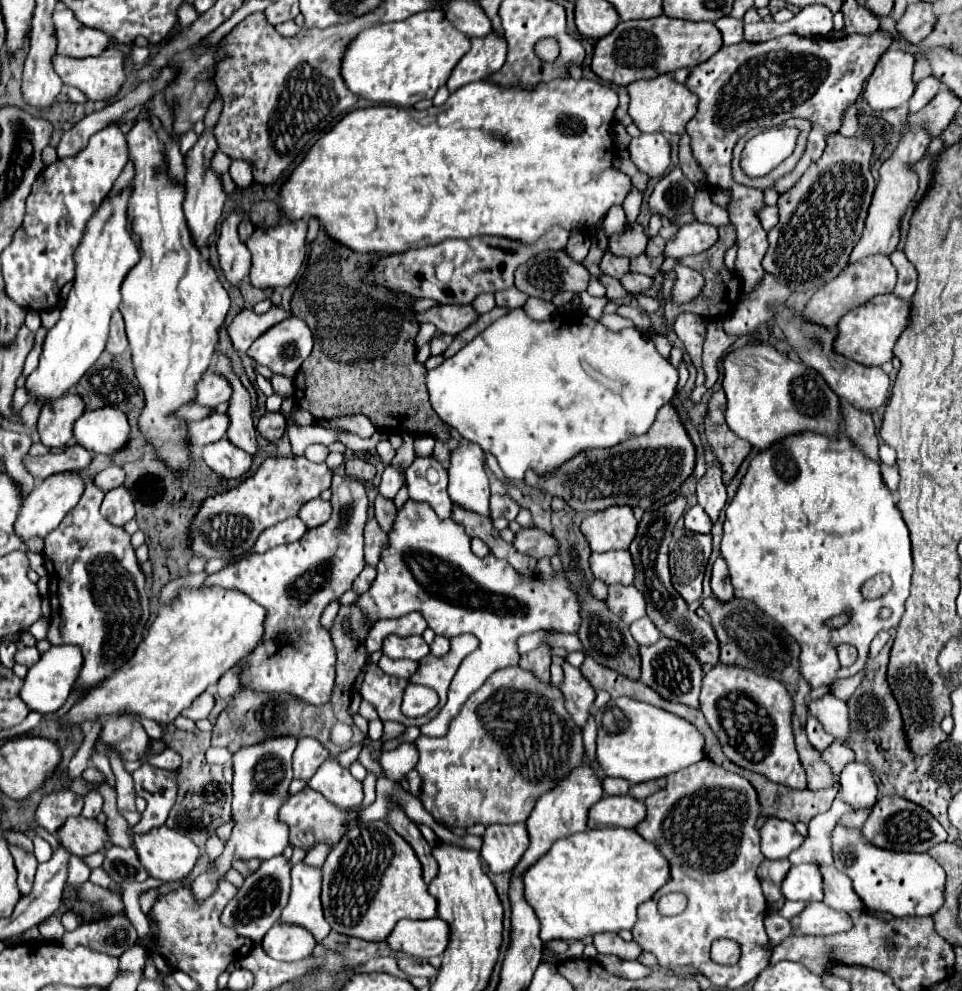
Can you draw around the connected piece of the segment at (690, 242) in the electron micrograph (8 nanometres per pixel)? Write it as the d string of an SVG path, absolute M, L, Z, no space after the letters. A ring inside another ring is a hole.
M685 223L679 227L679 231L665 243L663 257L681 259L687 255L697 255L709 249L717 241L717 229L713 225L703 223Z

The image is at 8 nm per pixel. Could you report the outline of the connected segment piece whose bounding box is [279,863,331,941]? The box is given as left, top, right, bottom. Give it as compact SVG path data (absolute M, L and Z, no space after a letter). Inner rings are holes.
M297 863L291 869L291 893L281 913L281 923L299 925L313 933L317 941L325 939L331 931L321 909L321 869Z

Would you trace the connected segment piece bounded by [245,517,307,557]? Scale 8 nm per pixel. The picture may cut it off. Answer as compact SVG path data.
M293 517L293 519L285 519L269 529L265 529L265 533L261 533L261 537L257 539L257 543L253 545L253 549L245 555L253 555L253 553L265 553L277 545L283 545L283 543L293 543L297 539L301 539L305 535L307 527L303 525L303 521L299 517Z

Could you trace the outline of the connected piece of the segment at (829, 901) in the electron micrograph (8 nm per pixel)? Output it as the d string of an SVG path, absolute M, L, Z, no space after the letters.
M819 865L819 869L823 873L823 887L825 887L823 903L825 905L845 913L865 909L865 905L861 905L861 897L857 897L857 893L853 891L849 877L839 873L833 865Z

